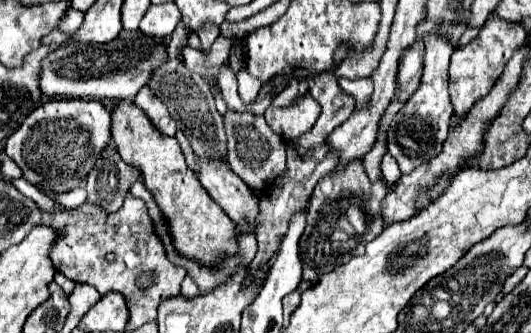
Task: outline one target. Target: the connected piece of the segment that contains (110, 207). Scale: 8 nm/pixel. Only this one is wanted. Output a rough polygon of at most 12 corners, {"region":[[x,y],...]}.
{"region":[[108,146],[88,174],[88,202],[120,210],[140,172]]}

